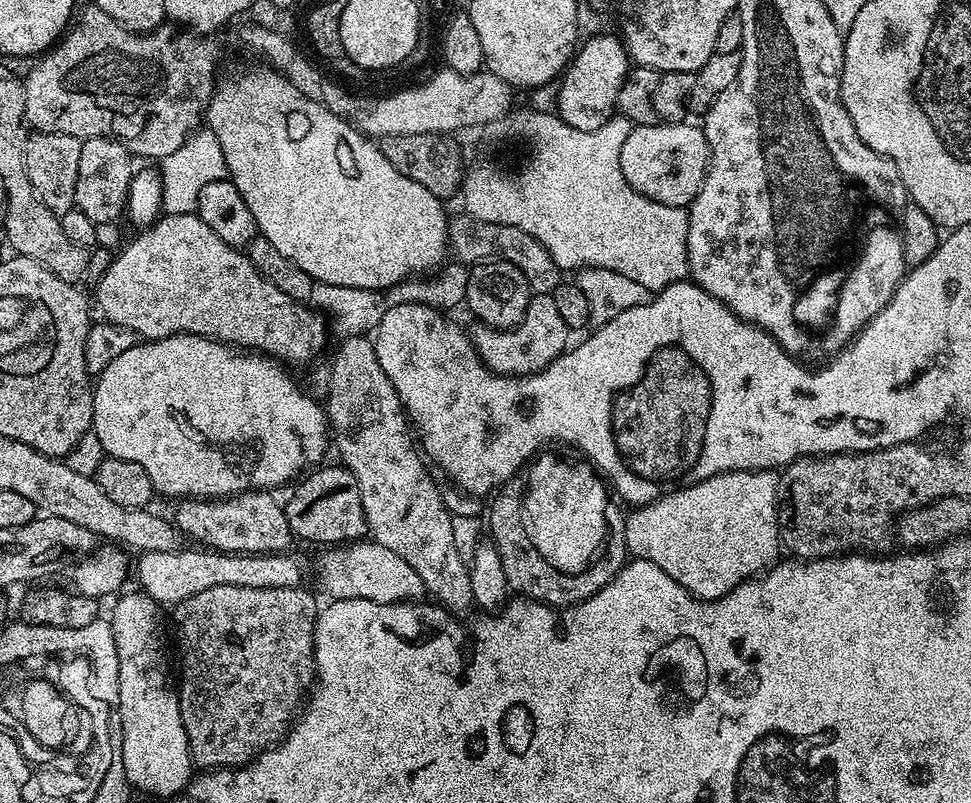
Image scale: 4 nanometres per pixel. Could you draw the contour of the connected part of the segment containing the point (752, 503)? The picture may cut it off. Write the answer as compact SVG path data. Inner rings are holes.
M772 470L723 472L721 476L711 476L697 484L677 488L654 502L633 507L625 515L626 546L635 559L649 560L654 566L666 570L666 574L670 574L670 578L674 578L674 582L682 585L691 596L699 600L717 600L777 563L779 552L782 552L779 489L779 475Z

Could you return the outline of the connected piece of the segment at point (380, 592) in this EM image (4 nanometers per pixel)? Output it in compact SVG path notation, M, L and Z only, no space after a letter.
M371 538L332 546L320 556L320 565L314 568L316 580L332 600L369 600L379 604L403 604L416 602L425 595L424 583L414 569L394 550L376 543Z

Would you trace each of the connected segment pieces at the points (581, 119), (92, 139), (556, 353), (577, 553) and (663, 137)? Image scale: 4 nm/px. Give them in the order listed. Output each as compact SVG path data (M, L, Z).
M619 35L592 36L588 41L579 45L578 51L572 58L572 63L564 69L562 79L559 81L560 93L556 96L555 111L561 120L566 121L574 130L598 130L614 114L618 90L622 82L628 77L630 61L628 51L624 49L624 42Z
M89 136L82 143L78 161L78 190L76 209L98 226L112 224L125 215L128 191L134 171L134 157L126 145L110 136Z
M551 294L533 295L528 304L522 322L513 328L489 328L476 326L470 332L472 344L482 362L500 376L531 376L533 372L541 372L550 362L557 360L569 347L570 329L558 314Z
M537 455L526 472L524 529L534 550L538 550L550 566L560 572L585 572L608 539L606 506L610 502L609 489L591 464L544 455Z
M638 124L632 127L620 155L622 174L638 194L666 206L684 208L698 194L708 169L708 143L703 127L691 124Z

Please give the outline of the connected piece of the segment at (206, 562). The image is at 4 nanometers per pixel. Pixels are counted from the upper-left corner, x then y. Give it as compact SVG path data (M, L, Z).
M177 550L175 552L146 552L139 557L140 561L135 561L134 576L140 579L143 595L155 600L161 606L175 606L180 604L186 598L194 598L194 594L202 594L202 590L210 590L210 586L254 586L255 588L299 588L305 583L304 575L309 575L310 568L304 565L304 560L300 556L288 556L289 554L229 554L227 552L217 552L215 550L198 550L200 552L184 552Z

